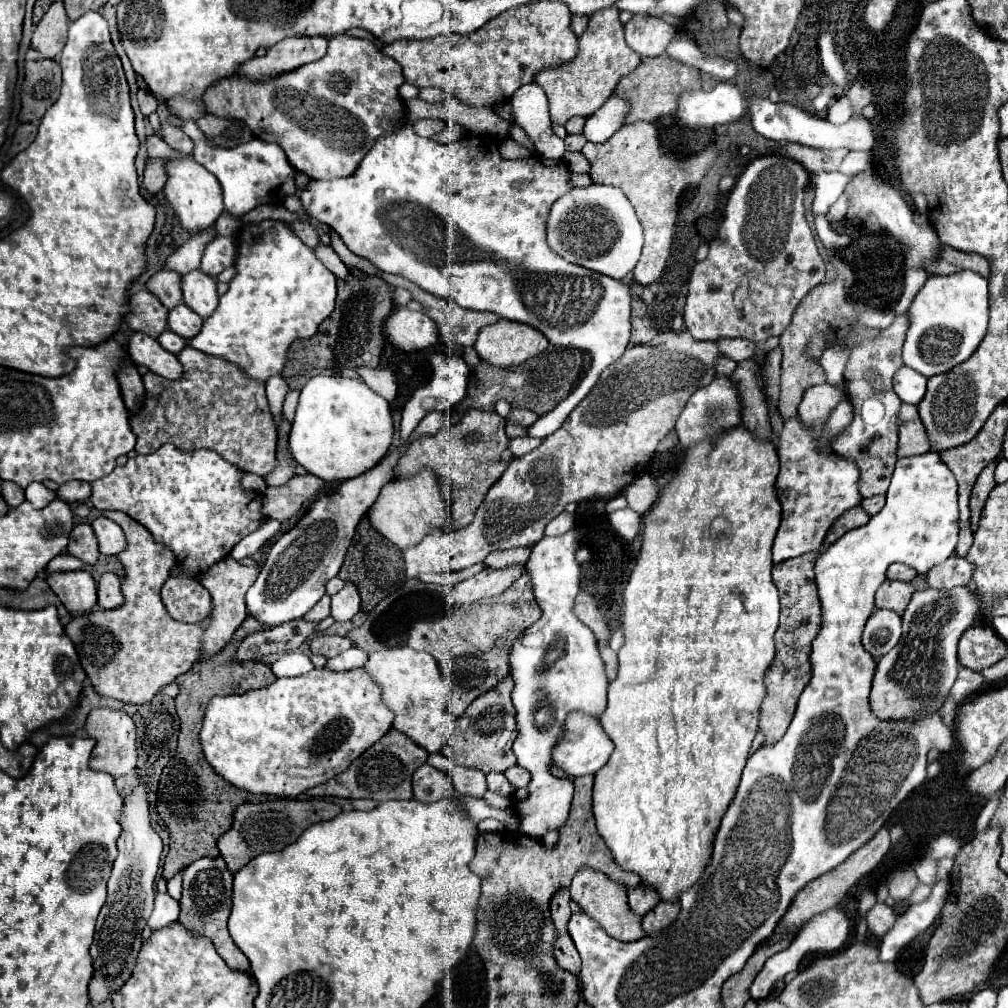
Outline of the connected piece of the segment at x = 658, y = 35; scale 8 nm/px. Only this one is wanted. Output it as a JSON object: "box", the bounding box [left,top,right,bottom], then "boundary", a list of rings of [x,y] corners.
{"box":[626,16,676,58],"boundary":[[[634,16],[632,24],[626,24],[626,42],[642,58],[664,54],[666,46],[674,38],[676,30],[662,18]]]}

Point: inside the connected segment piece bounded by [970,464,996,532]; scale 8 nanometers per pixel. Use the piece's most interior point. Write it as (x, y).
(985, 483)

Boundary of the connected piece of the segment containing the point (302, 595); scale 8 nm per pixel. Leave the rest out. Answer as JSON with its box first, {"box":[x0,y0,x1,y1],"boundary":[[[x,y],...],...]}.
{"box":[246,446,402,628],"boundary":[[[402,446],[372,470],[338,484],[330,496],[316,500],[310,512],[288,534],[280,536],[280,540],[272,546],[256,582],[246,592],[246,610],[252,618],[266,628],[280,626],[302,618],[324,596],[324,586],[338,574],[360,518],[372,508],[382,486],[392,480],[392,468],[396,466],[400,452]]]}

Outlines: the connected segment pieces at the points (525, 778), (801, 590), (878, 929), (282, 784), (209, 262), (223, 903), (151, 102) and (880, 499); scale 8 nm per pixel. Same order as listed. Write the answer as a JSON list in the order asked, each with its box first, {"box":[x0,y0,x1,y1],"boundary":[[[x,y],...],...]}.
[{"box":[504,766,530,790],"boundary":[[[520,766],[508,768],[508,770],[504,772],[504,776],[510,780],[510,783],[515,790],[524,788],[524,786],[530,782],[530,772],[524,770],[524,768],[520,768]]]},{"box":[760,554,822,742],"boundary":[[[802,554],[790,560],[784,560],[772,568],[774,584],[780,592],[780,626],[776,630],[776,658],[772,666],[766,672],[766,698],[760,708],[760,730],[766,734],[766,742],[774,742],[776,738],[782,738],[786,732],[794,710],[798,696],[806,688],[806,684],[812,678],[810,668],[810,646],[814,638],[820,632],[822,624],[822,610],[820,600],[816,592],[816,580],[814,580],[814,562],[818,560],[816,554]]]},{"box":[866,904,896,936],"boundary":[[[874,904],[870,908],[870,912],[866,914],[866,920],[868,920],[868,930],[874,934],[874,936],[884,936],[896,922],[896,914],[890,906],[886,904]]]},{"box":[200,668,394,798],"boundary":[[[314,668],[302,676],[278,678],[266,688],[248,690],[244,694],[214,696],[204,712],[200,744],[208,764],[232,786],[252,794],[296,798],[308,788],[324,784],[346,770],[354,758],[390,730],[392,720],[394,714],[390,714],[380,700],[378,686],[370,682],[370,676],[362,668],[348,672]]]},{"box":[200,234,236,278],"boundary":[[[218,234],[206,244],[206,250],[202,254],[200,270],[216,278],[224,268],[234,264],[234,258],[236,258],[236,240],[234,240],[234,236],[220,236]]]},{"box":[178,858,250,972],"boundary":[[[202,858],[192,862],[184,868],[182,876],[182,900],[180,900],[180,918],[178,922],[186,926],[188,932],[192,932],[196,938],[208,938],[216,952],[222,956],[222,960],[238,972],[250,972],[248,958],[242,954],[242,950],[234,944],[234,940],[228,934],[226,922],[232,908],[232,874],[228,872],[222,858]]]},{"box":[136,90,158,116],"boundary":[[[138,90],[136,92],[136,98],[138,98],[138,104],[140,104],[140,112],[144,116],[152,114],[156,110],[156,106],[158,106],[158,100],[148,90]]]},{"box":[860,494,886,516],"boundary":[[[880,494],[880,496],[872,496],[872,498],[864,498],[860,506],[862,506],[870,516],[874,516],[876,512],[880,512],[880,510],[884,508],[884,500],[886,500],[886,496]]]}]

